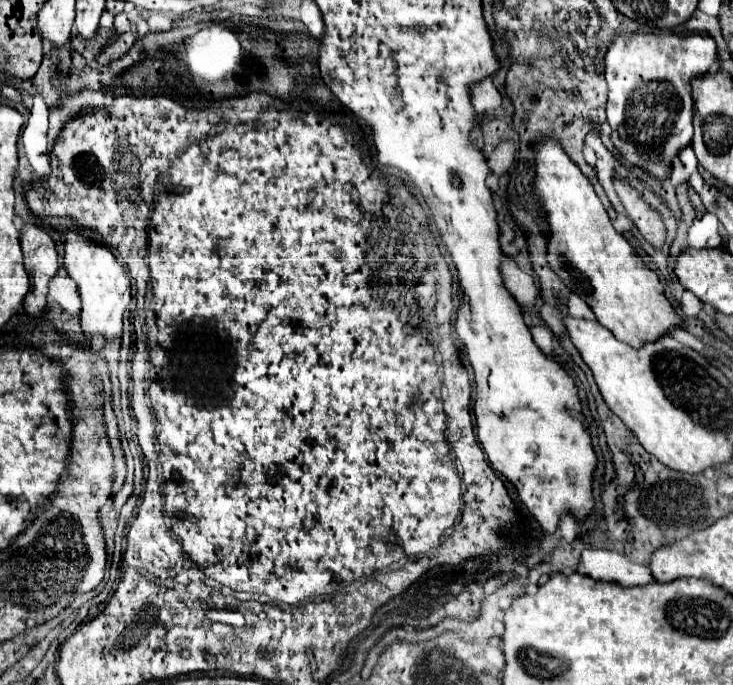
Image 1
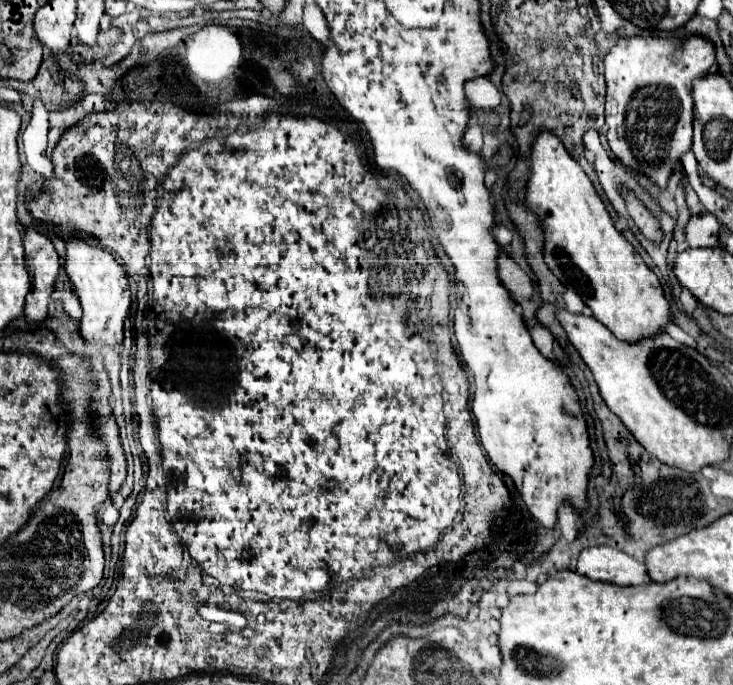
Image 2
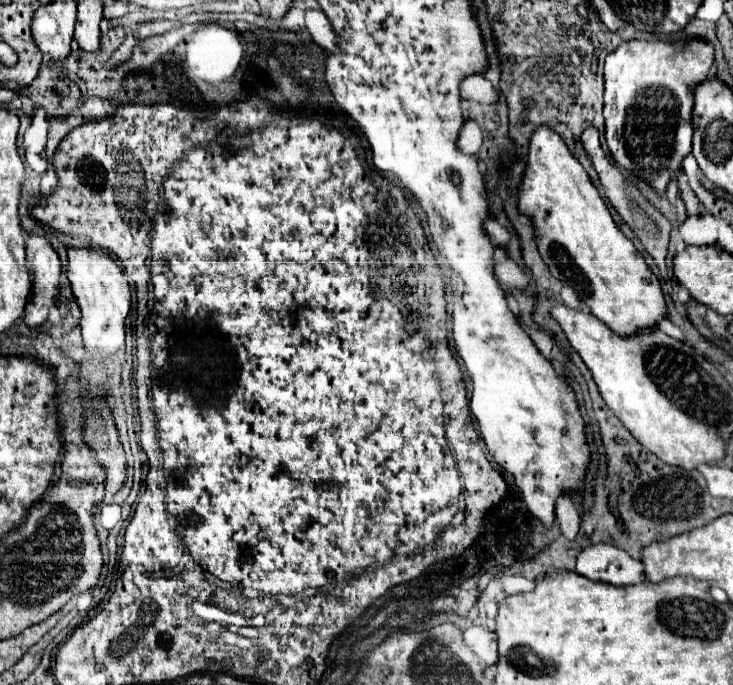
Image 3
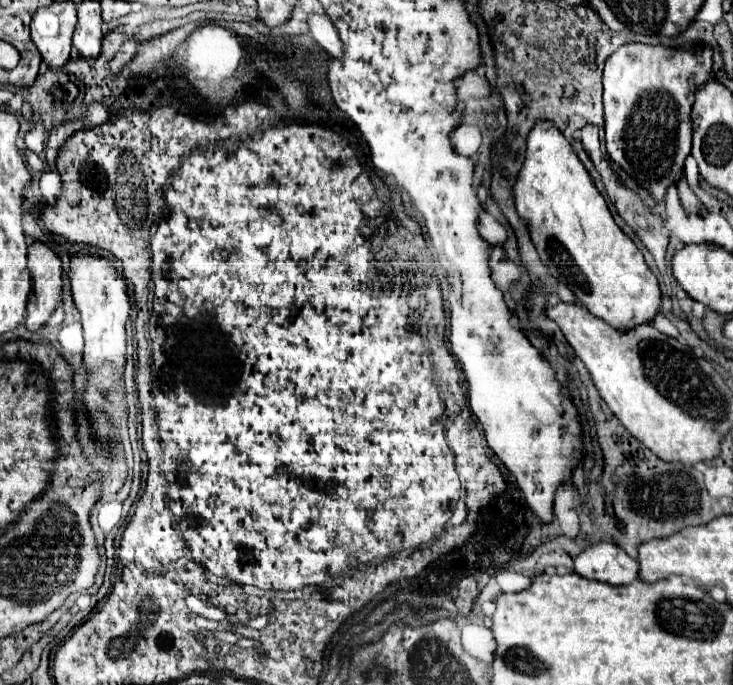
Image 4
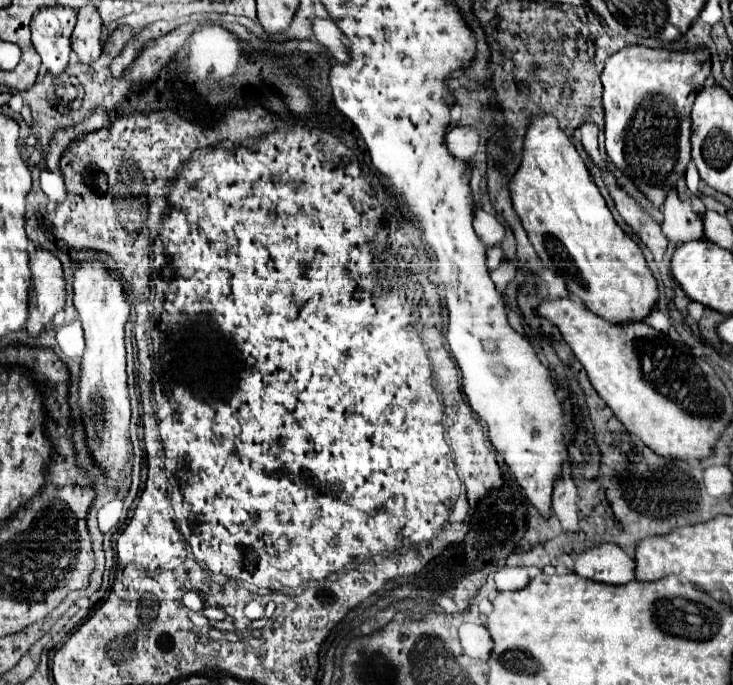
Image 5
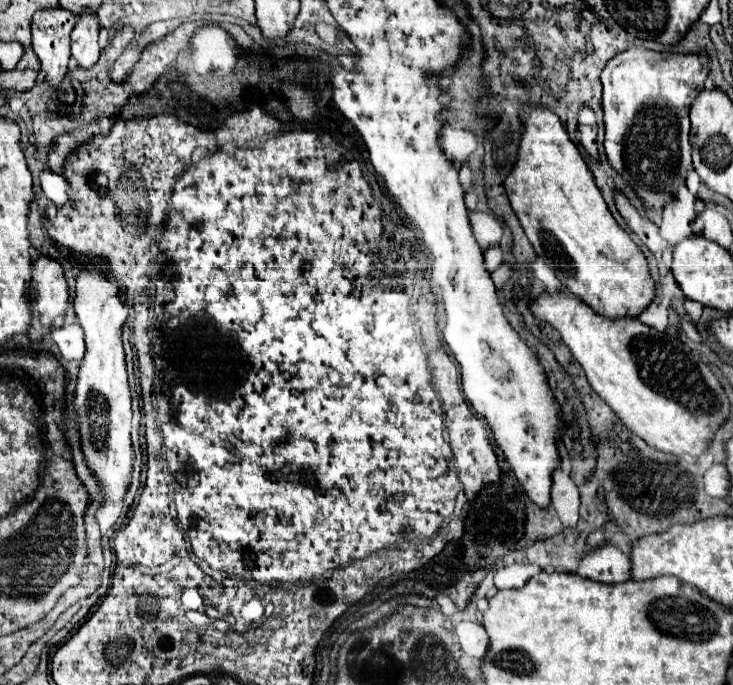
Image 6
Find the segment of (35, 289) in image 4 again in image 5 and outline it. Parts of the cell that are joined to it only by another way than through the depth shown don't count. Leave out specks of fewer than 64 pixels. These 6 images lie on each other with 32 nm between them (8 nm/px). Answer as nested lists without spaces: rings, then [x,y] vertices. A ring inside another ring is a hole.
[[[36,248],[30,256],[32,270],[32,300],[26,330],[32,338],[40,336],[66,306],[66,282],[60,260],[48,250]]]

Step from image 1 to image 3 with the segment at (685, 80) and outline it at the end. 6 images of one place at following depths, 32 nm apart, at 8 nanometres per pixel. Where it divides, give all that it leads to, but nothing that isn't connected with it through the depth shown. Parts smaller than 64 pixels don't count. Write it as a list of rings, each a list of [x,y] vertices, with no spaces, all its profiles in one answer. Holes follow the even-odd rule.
[[[630,40],[608,54],[604,68],[606,144],[616,164],[648,182],[658,196],[666,194],[670,180],[680,176],[682,160],[692,150],[694,90],[712,68],[710,42],[686,44]]]

